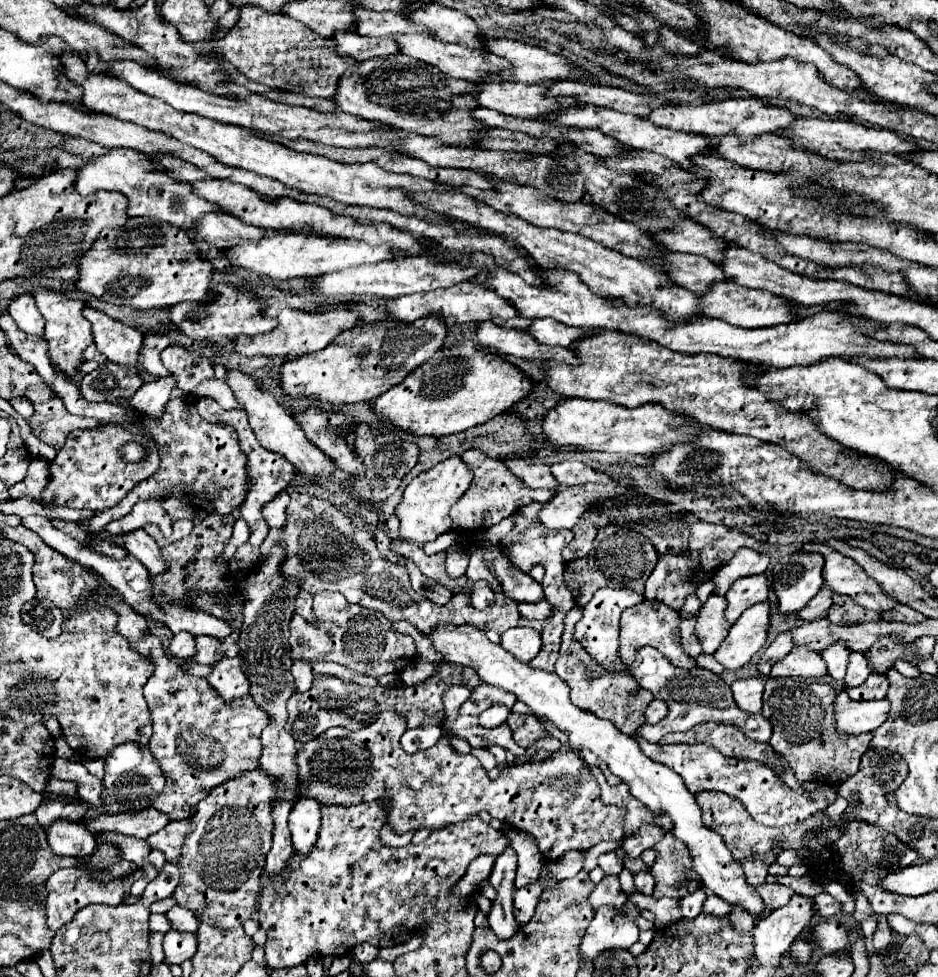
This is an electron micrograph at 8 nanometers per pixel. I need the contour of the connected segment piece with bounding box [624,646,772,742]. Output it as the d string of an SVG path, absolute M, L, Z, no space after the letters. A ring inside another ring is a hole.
M644 646L636 652L634 660L630 664L624 664L624 672L634 676L634 680L638 680L640 688L648 688L656 698L666 700L668 704L668 714L662 722L658 722L656 726L640 726L636 734L644 736L648 742L658 742L664 734L670 732L684 732L690 730L692 726L700 724L700 722L722 722L722 724L732 724L736 728L742 730L742 734L746 734L750 740L754 742L768 742L772 736L772 726L770 722L762 716L762 714L746 714L742 712L732 698L730 686L716 676L710 670L702 670L702 668L674 668L656 648ZM666 696L676 696L676 700L670 700ZM722 718L722 720L720 720Z

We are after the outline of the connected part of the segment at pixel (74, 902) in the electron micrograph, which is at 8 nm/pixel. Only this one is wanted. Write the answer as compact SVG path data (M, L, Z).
M100 842L96 846L96 852L82 864L74 866L74 868L60 868L56 870L48 880L46 880L46 914L48 914L48 926L50 930L58 930L60 926L64 926L66 922L72 920L72 916L88 906L88 904L110 904L116 906L122 902L124 898L124 876L120 876L118 880L110 880L106 884L102 884L102 880L94 880L94 872L102 872L102 868L110 868L110 864L116 864L122 858L122 852L110 844L110 842Z

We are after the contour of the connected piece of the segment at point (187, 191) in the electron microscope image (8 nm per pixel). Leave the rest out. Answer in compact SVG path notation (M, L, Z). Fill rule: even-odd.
M112 148L108 154L88 160L76 170L74 190L80 192L80 196L88 196L98 190L122 192L128 198L128 216L152 216L176 228L190 228L200 216L220 210L216 204L208 204L206 200L194 196L188 184L172 180L164 172L156 170L146 154L130 148Z

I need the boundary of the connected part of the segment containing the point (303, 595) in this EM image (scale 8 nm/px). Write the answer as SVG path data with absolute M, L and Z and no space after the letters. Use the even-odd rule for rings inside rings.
M300 590L298 592L298 596L296 596L296 612L300 614L300 616L304 616L304 618L308 618L308 620L312 620L312 596L308 594L308 592L304 592L304 590Z

